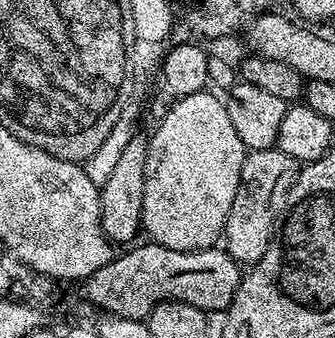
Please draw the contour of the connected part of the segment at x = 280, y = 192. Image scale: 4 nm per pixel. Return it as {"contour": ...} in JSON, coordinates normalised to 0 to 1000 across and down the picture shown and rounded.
{"contour":[[[824,438],[734,453],[719,500],[719,541],[701,568],[690,627],[678,627],[666,695],[669,737],[684,743],[710,781],[761,778],[785,757],[785,746],[797,746],[815,707],[815,683],[827,678],[851,618],[869,544],[881,544],[887,530],[890,500],[893,485],[881,470]]]}

